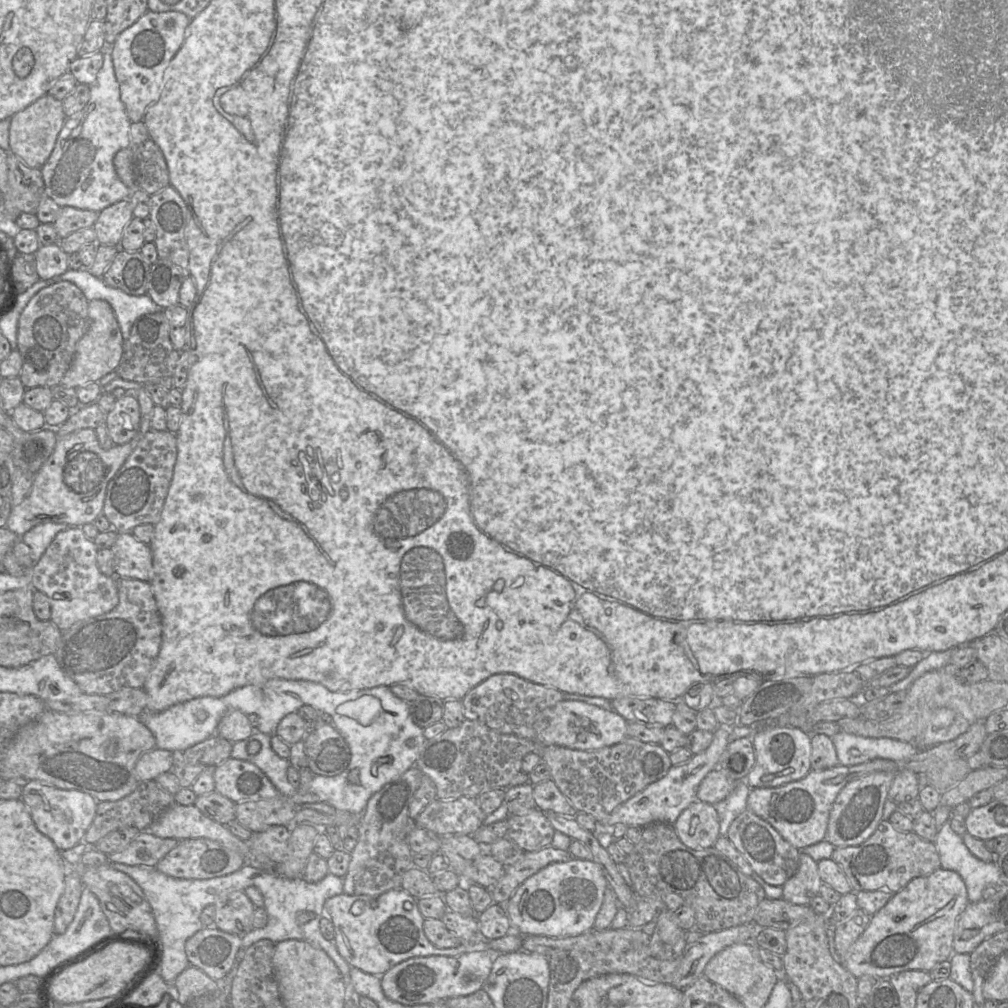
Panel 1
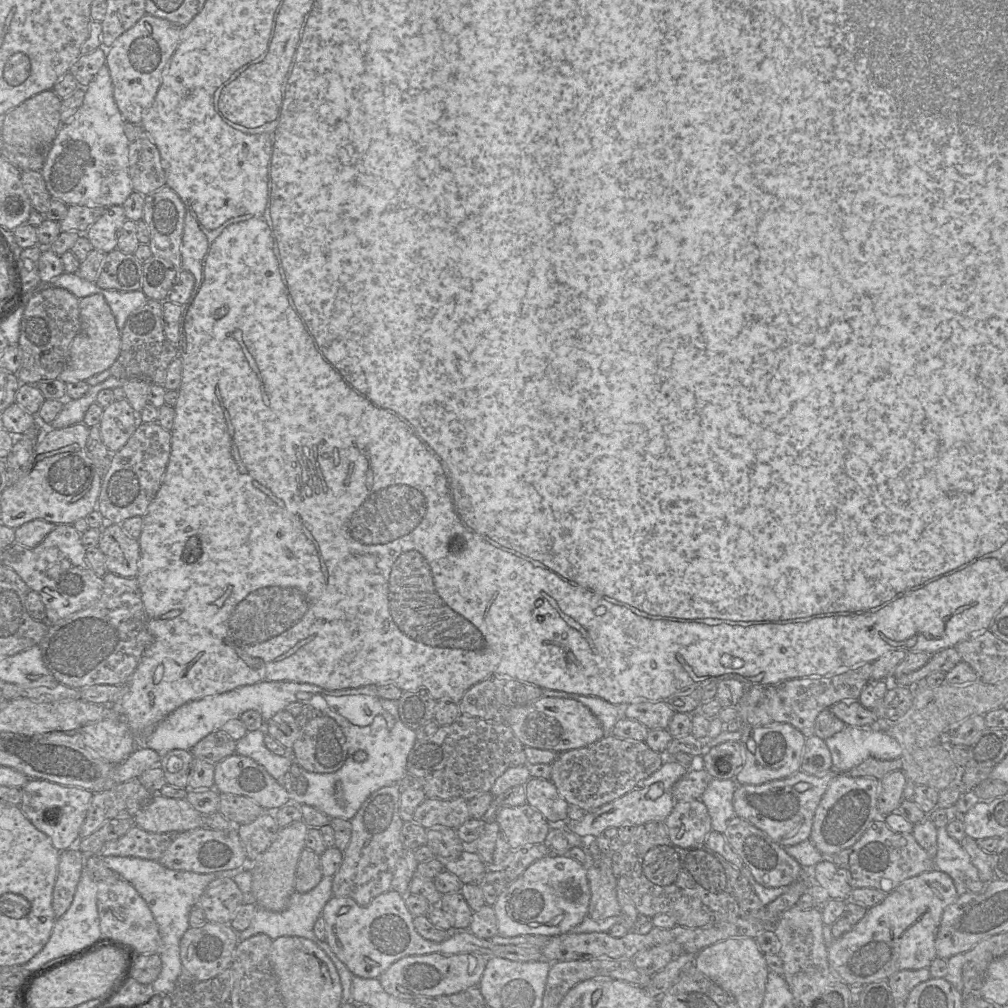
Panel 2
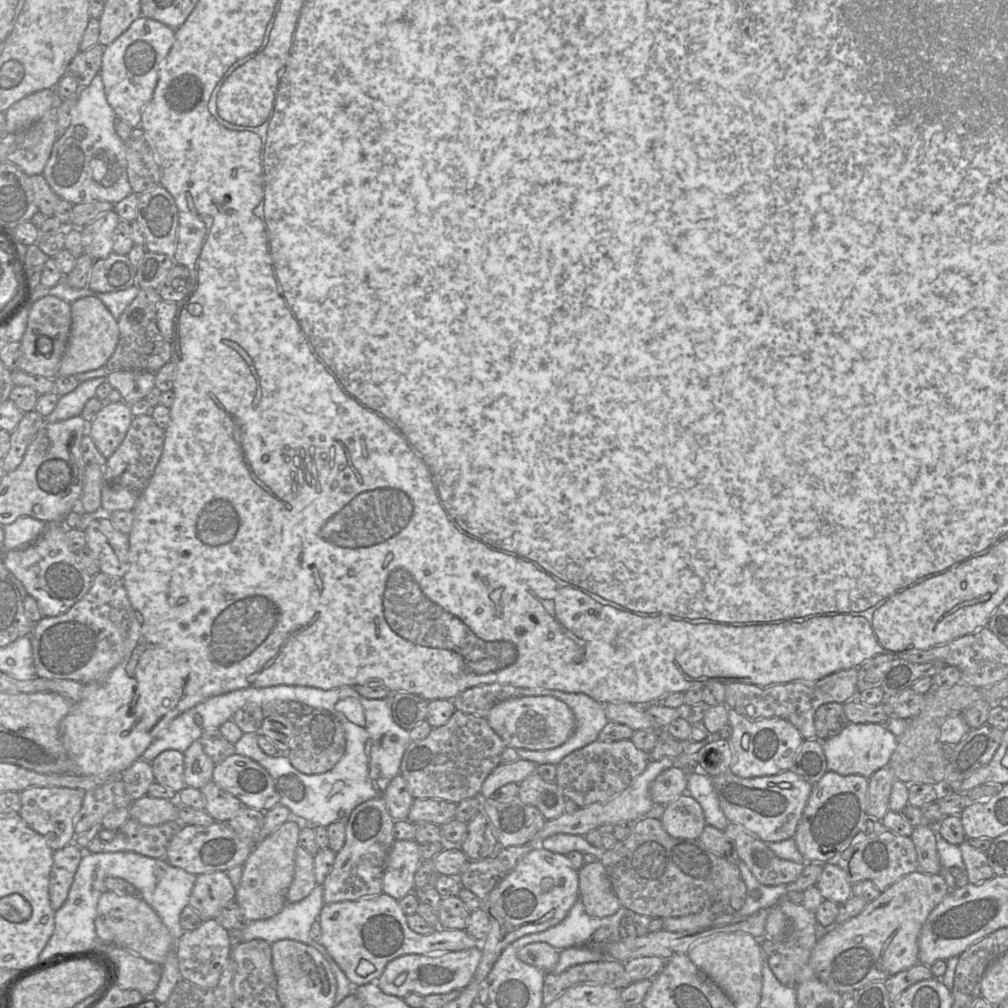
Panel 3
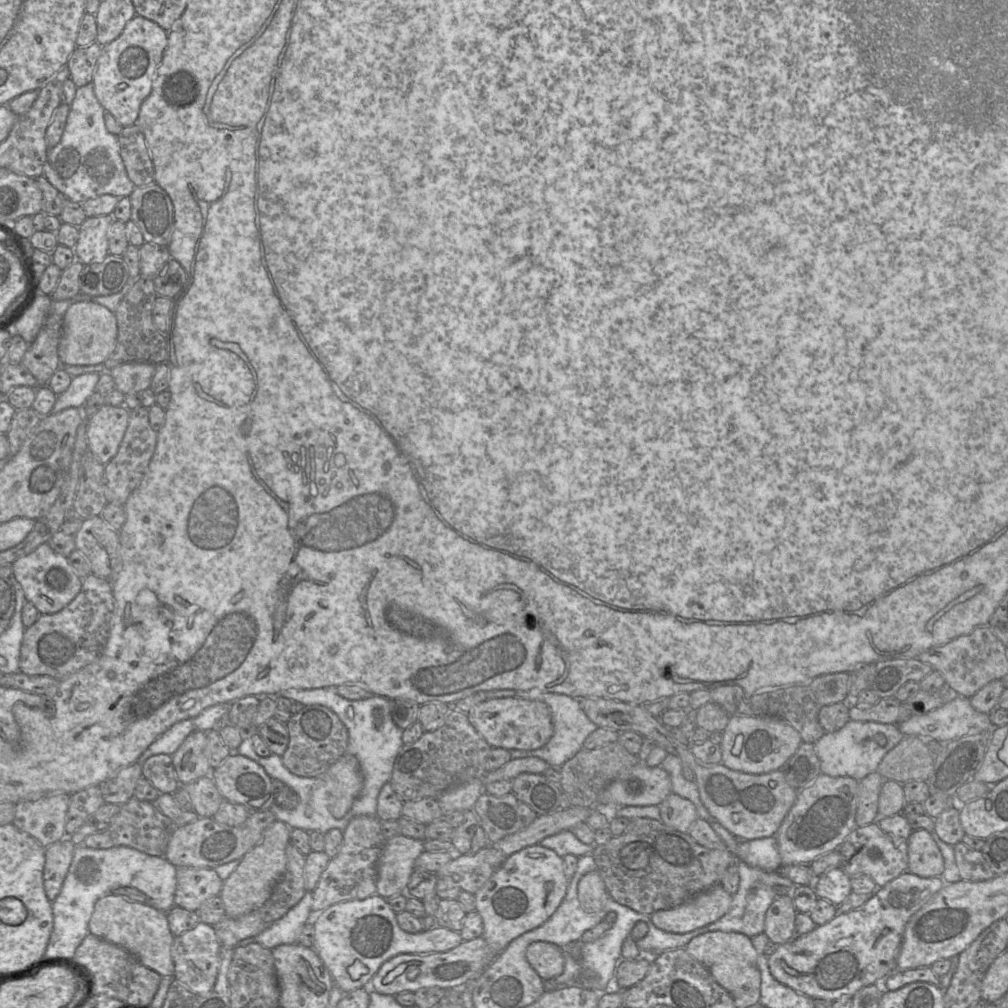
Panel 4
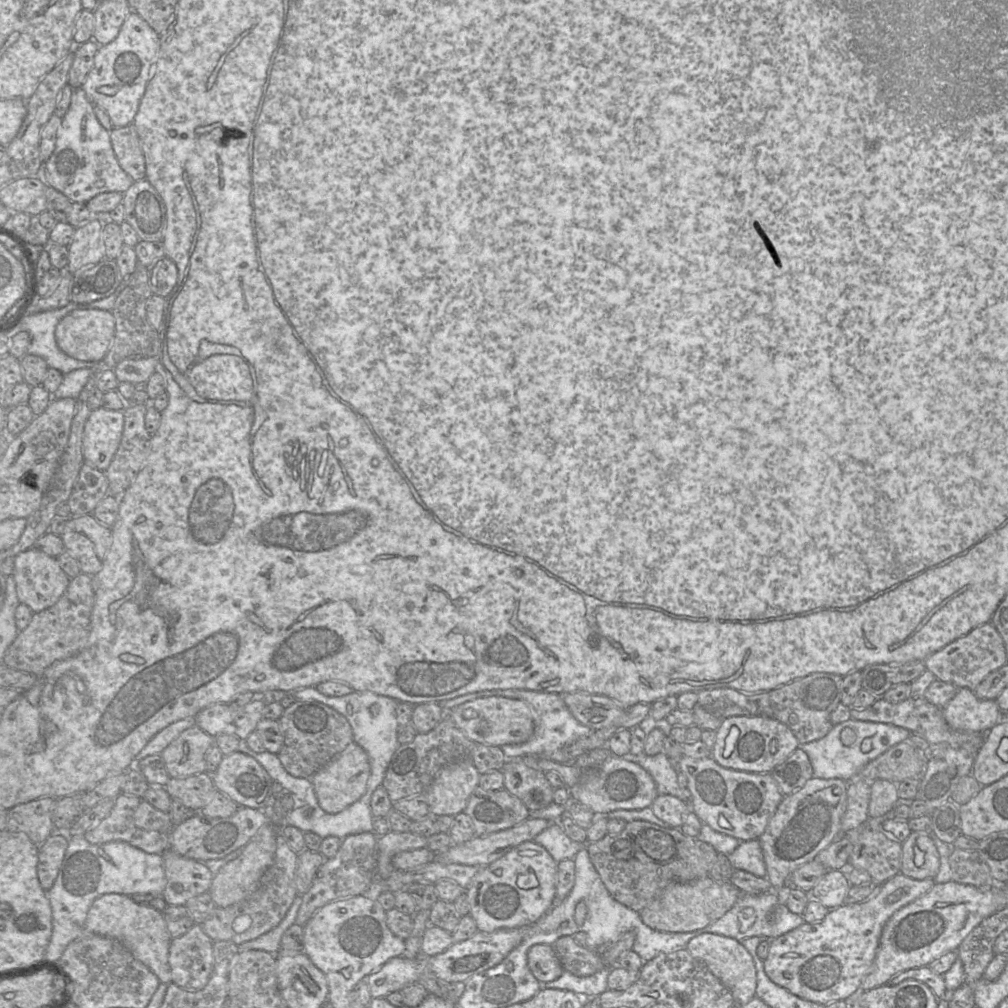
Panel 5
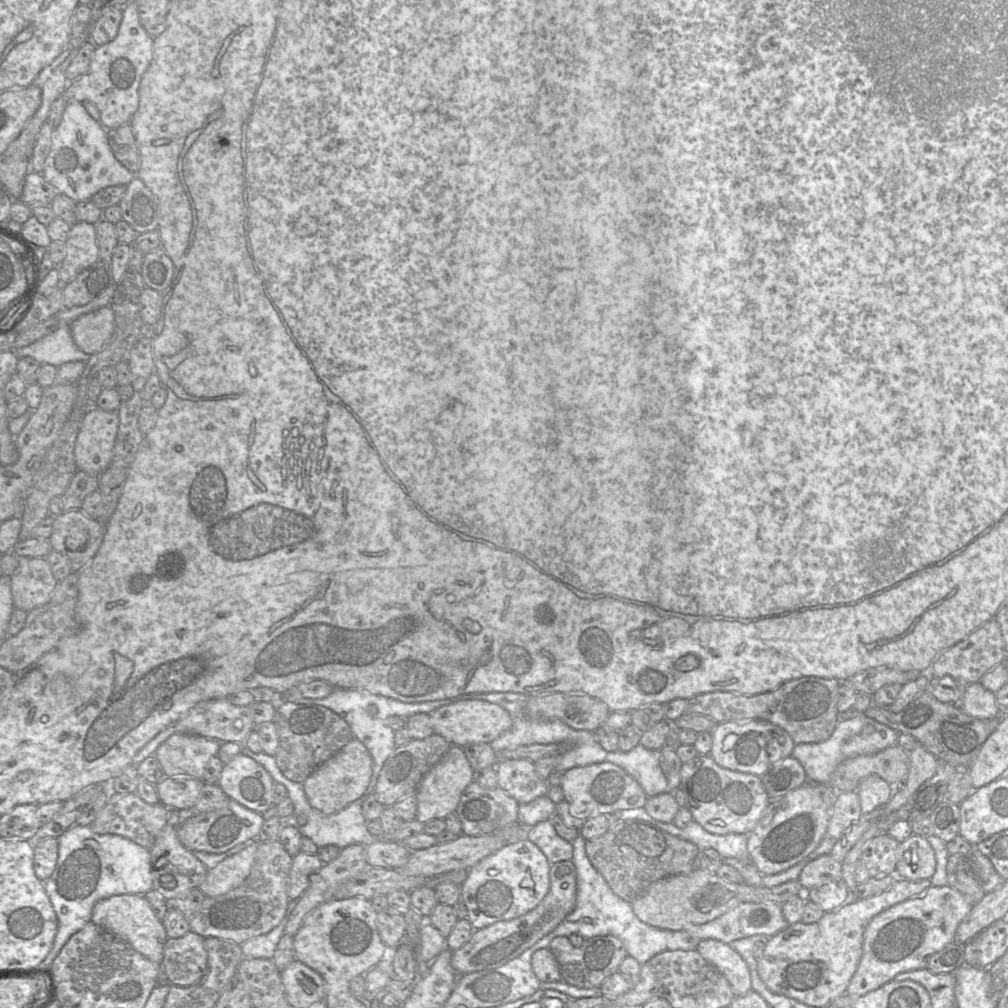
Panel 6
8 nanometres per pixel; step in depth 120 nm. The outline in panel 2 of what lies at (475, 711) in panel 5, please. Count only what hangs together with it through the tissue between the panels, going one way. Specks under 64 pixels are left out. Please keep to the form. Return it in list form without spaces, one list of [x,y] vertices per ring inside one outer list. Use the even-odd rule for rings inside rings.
[[[541,697],[512,708],[506,715],[508,724],[525,747],[565,752],[593,744],[605,736],[599,719],[577,700]]]

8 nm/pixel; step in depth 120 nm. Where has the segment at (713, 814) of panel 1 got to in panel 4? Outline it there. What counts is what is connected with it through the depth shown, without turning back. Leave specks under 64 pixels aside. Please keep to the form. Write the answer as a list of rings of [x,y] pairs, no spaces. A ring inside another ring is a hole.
[[[671,793],[659,805],[661,821],[682,833],[689,833],[699,818],[695,805],[677,794]]]

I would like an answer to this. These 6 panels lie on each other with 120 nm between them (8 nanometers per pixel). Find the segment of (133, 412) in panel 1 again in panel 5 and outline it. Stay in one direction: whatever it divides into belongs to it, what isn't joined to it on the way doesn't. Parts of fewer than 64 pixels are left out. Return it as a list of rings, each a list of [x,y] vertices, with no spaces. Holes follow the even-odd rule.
[[[99,407],[91,411],[82,439],[84,462],[105,472],[120,445],[123,427],[122,410]]]

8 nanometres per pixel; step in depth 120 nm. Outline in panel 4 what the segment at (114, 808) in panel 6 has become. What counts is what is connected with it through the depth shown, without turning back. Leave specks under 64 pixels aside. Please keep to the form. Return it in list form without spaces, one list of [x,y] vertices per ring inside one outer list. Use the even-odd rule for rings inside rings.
[[[133,797],[121,805],[120,811],[113,817],[104,831],[88,836],[83,845],[100,850],[126,846],[150,856],[164,857],[169,840],[176,827],[175,823],[162,814],[152,802],[141,801]]]

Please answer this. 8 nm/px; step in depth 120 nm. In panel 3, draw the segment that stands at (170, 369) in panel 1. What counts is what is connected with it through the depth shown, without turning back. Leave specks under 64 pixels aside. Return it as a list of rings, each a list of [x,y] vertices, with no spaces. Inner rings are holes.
[[[140,289],[138,295],[117,319],[119,340],[117,347],[105,364],[109,372],[119,370],[157,373],[173,357],[173,343],[165,339],[157,326],[157,306],[161,301],[158,290]]]

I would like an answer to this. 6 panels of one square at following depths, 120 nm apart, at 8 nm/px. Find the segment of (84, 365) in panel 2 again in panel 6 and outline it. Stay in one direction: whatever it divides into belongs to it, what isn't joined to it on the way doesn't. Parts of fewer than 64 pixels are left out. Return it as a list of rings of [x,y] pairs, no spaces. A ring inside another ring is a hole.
[[[110,306],[84,314],[70,325],[71,336],[76,346],[84,353],[99,353],[115,331],[115,315]]]

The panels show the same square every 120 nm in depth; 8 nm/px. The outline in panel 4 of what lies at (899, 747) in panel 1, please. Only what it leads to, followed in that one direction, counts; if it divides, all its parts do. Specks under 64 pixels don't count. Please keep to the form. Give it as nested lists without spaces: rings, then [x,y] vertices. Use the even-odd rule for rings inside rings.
[[[850,719],[841,729],[825,733],[814,743],[814,749],[820,761],[821,774],[831,777],[851,777],[860,781],[875,772],[883,757],[904,737],[896,724]],[[878,734],[885,736],[885,746],[880,746],[875,741],[875,736]]]

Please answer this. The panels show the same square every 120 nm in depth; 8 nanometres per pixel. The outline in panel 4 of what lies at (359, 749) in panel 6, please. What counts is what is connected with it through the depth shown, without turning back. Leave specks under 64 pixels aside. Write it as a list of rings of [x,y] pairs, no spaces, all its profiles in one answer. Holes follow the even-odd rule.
[[[346,752],[320,776],[327,785],[331,814],[337,819],[342,818],[363,788],[358,759]]]

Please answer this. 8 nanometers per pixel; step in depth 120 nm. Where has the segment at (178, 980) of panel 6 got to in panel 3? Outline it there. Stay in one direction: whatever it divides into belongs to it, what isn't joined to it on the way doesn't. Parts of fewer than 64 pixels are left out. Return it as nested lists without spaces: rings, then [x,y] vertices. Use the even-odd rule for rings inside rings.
[[[206,919],[195,930],[183,932],[176,942],[180,978],[201,988],[213,988],[225,968],[232,950],[229,932],[216,919]]]

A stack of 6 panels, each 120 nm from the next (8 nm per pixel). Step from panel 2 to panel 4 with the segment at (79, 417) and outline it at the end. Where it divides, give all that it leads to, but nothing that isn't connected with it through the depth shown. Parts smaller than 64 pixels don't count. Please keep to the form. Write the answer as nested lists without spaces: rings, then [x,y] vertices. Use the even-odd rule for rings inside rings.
[[[84,373],[72,378],[69,387],[57,396],[51,413],[74,407],[82,409],[88,397],[96,390],[100,373]]]

